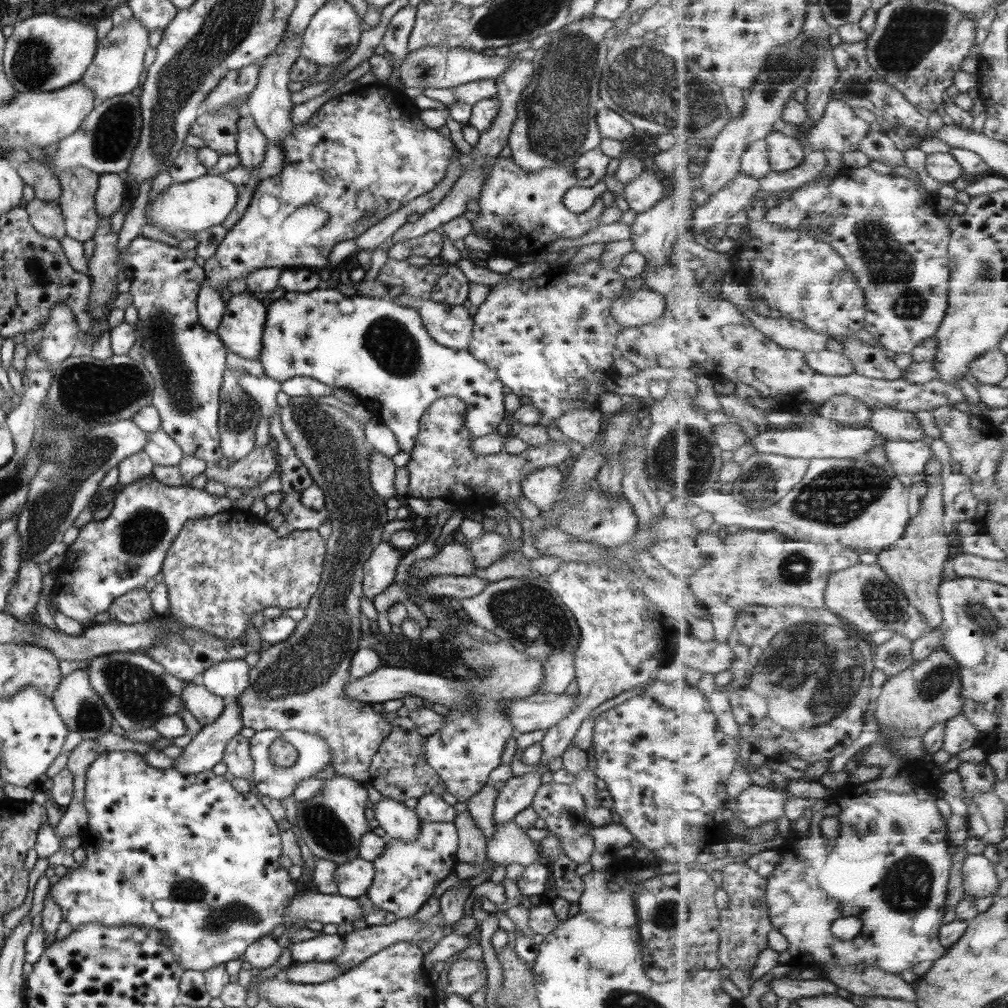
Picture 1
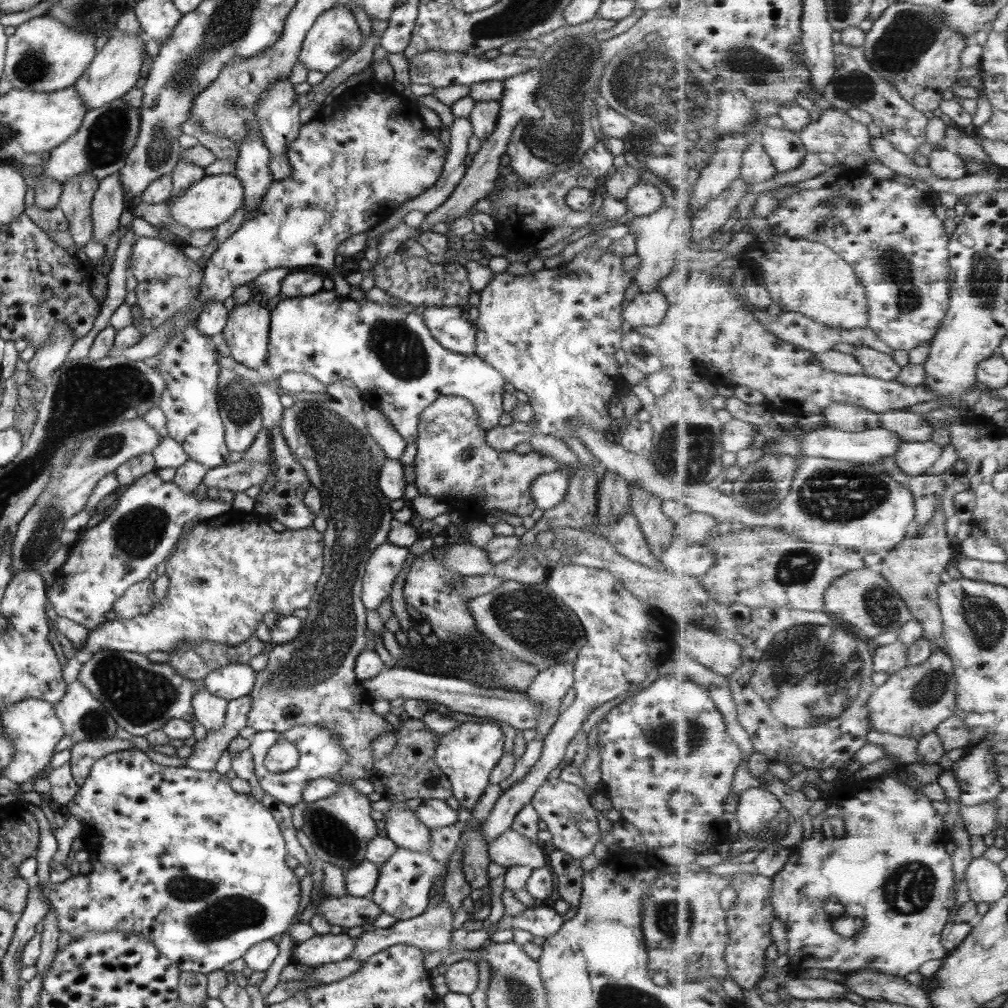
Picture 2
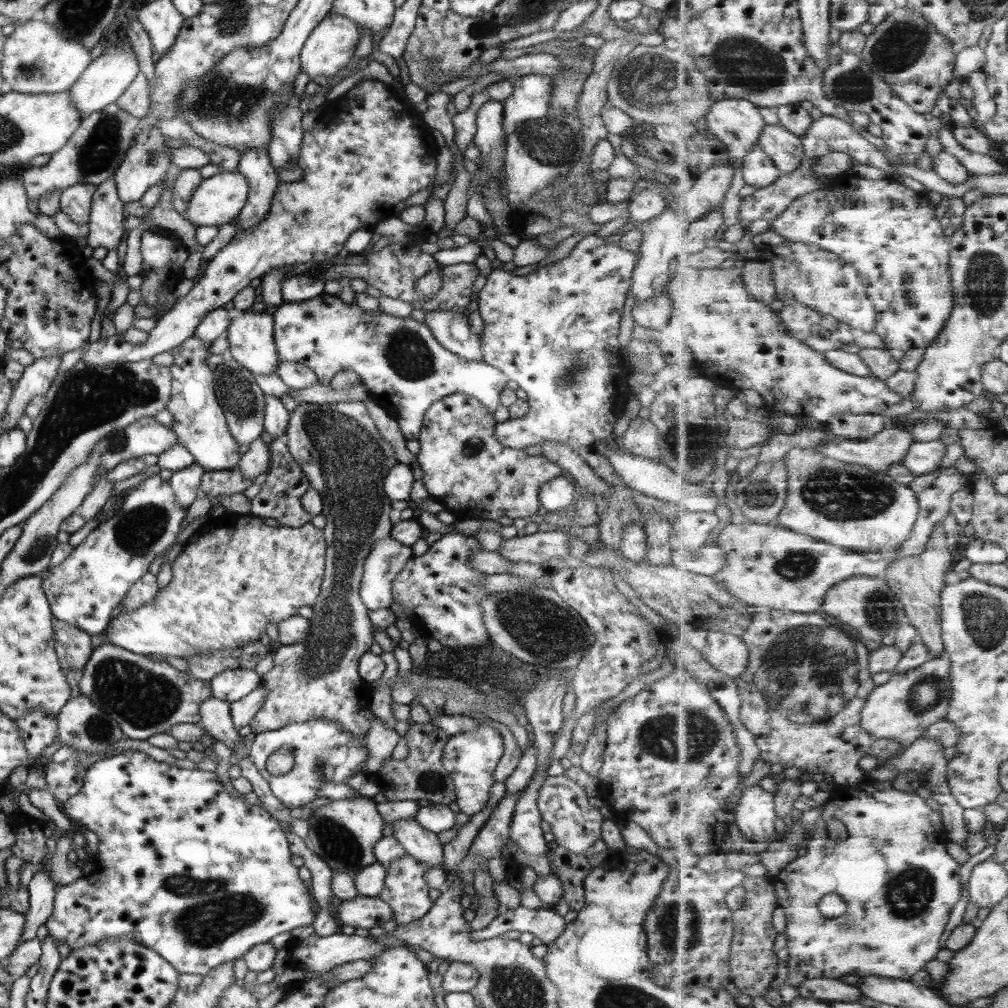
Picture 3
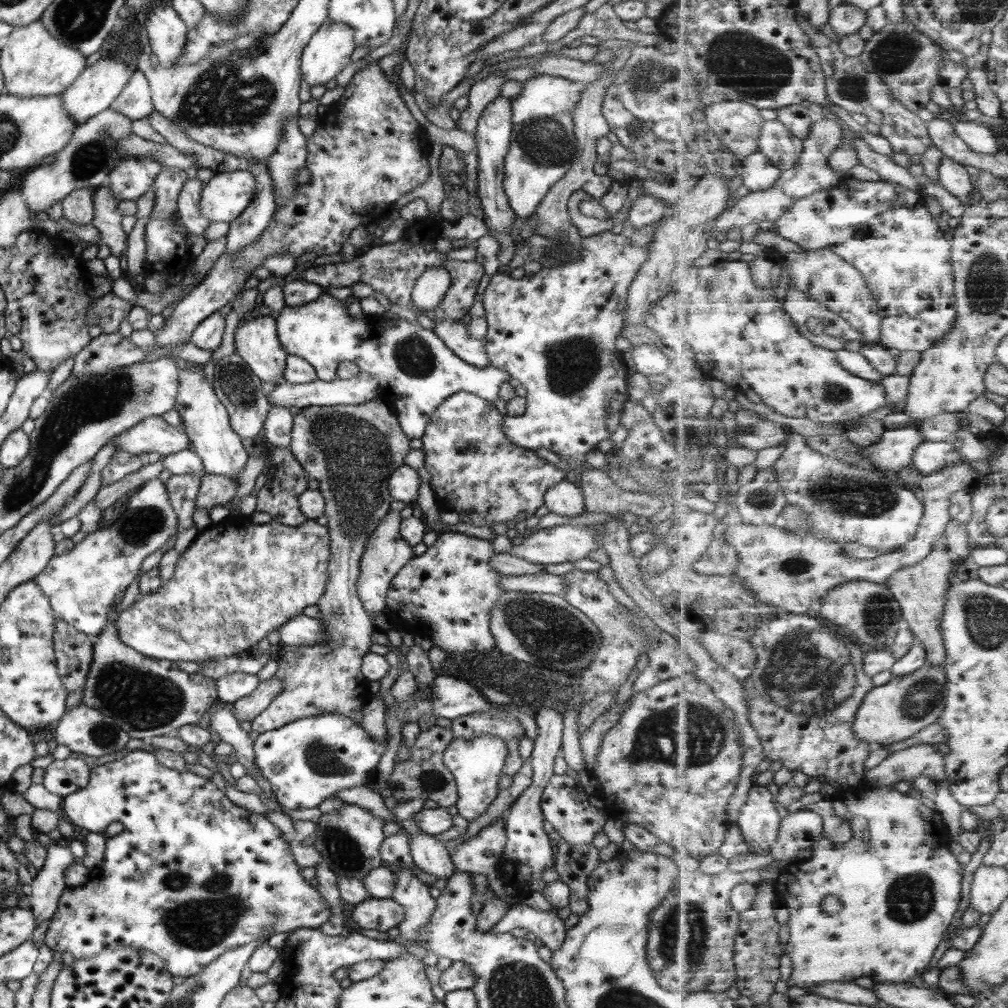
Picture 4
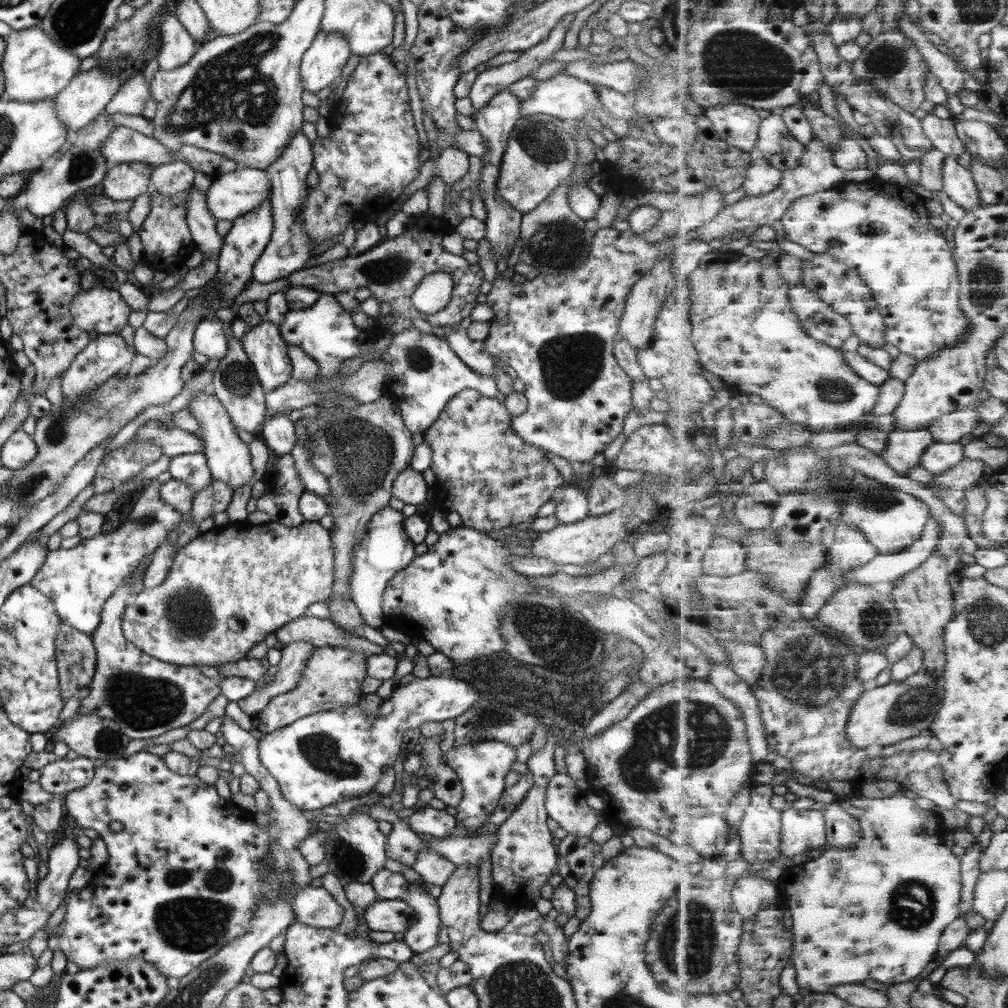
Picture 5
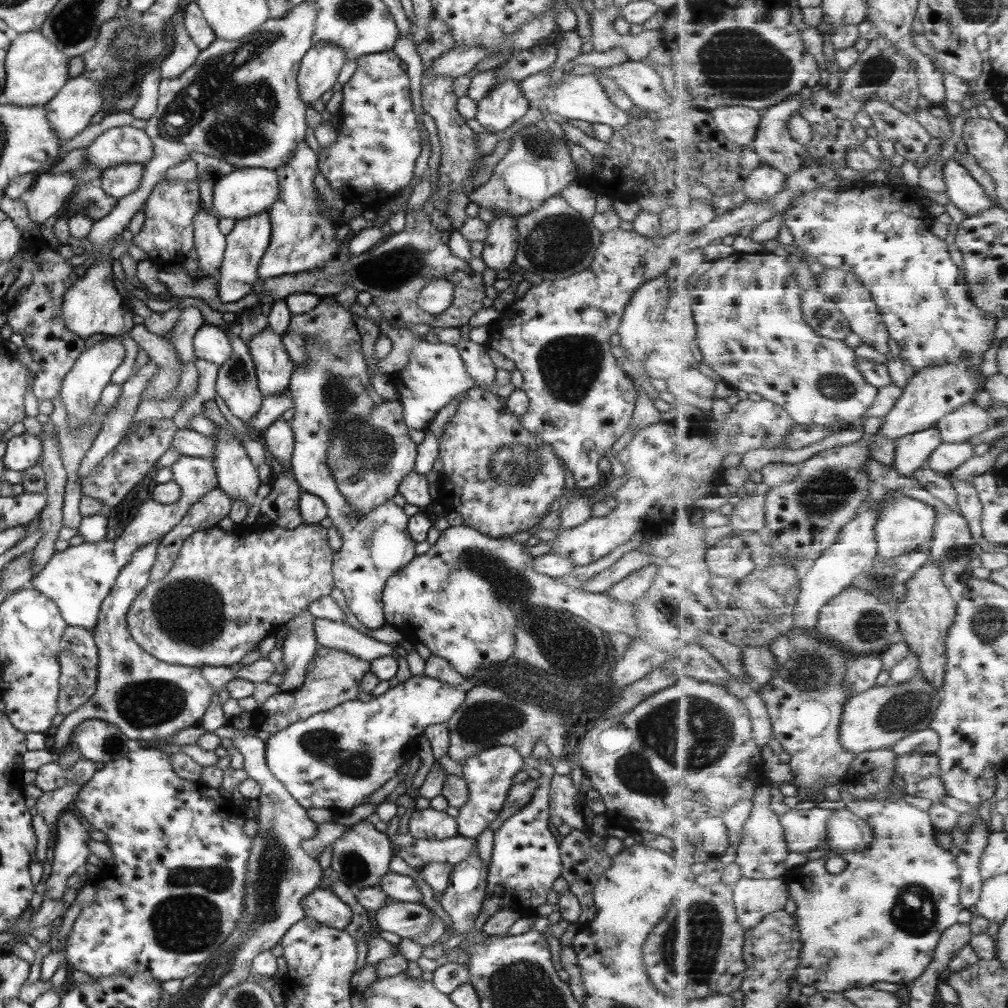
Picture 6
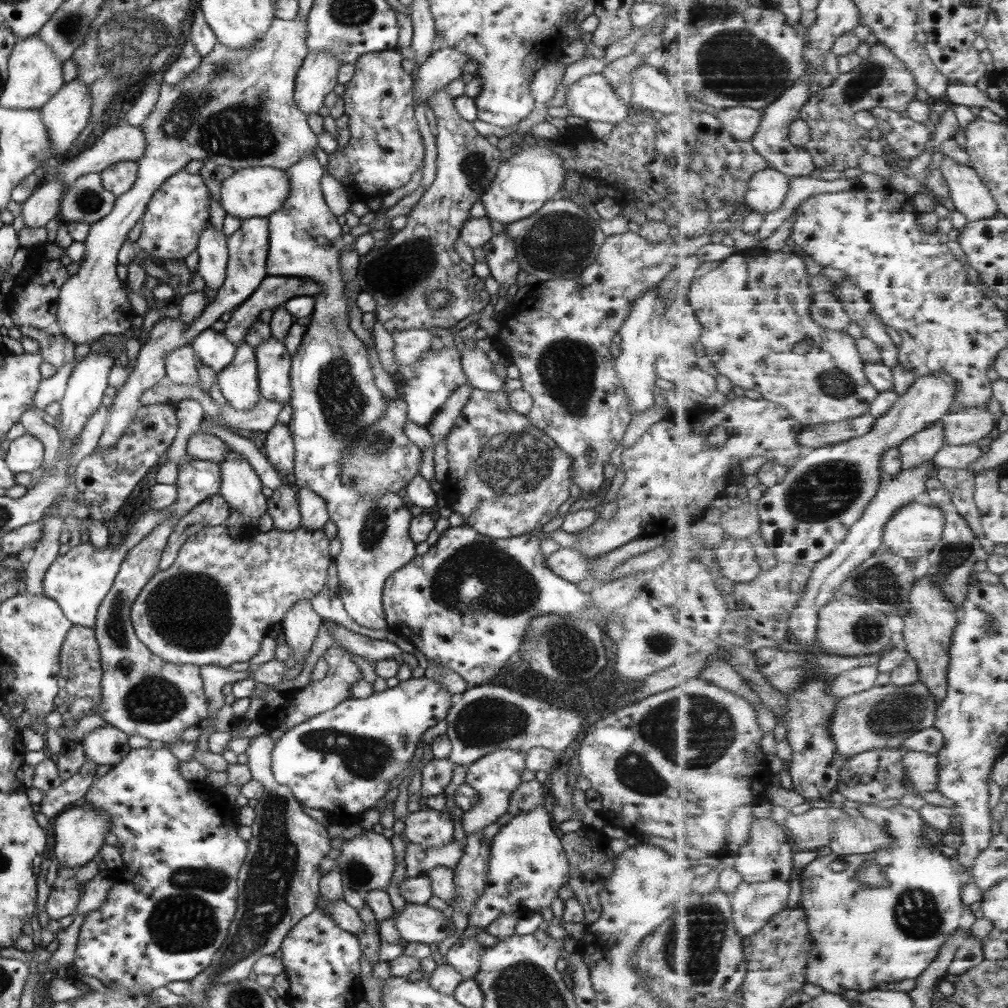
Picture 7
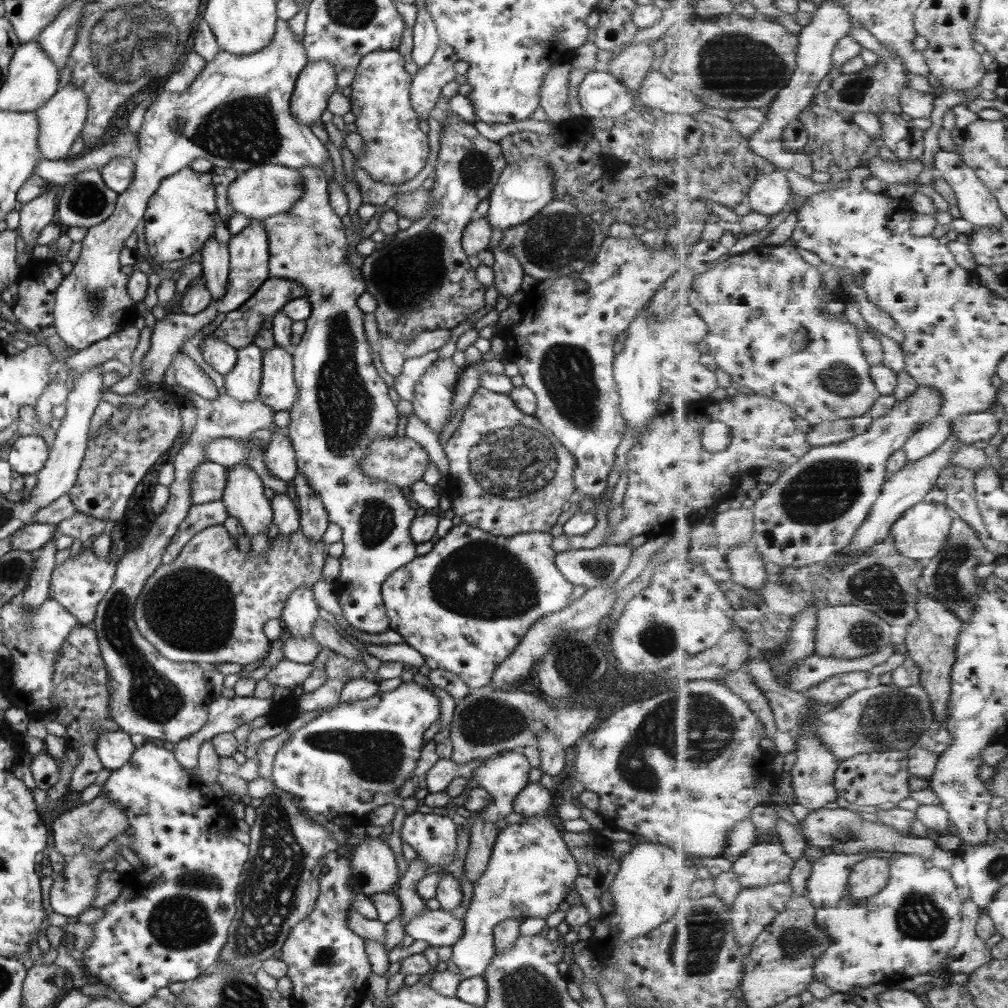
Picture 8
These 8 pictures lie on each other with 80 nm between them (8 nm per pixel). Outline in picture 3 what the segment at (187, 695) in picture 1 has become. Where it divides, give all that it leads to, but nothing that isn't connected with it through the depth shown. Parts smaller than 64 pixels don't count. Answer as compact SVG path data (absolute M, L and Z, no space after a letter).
M206 696L198 706L198 724L212 740L215 739L227 748L235 749L239 762L243 757L247 757L248 747L242 744L242 738L233 729L229 711L229 703Z

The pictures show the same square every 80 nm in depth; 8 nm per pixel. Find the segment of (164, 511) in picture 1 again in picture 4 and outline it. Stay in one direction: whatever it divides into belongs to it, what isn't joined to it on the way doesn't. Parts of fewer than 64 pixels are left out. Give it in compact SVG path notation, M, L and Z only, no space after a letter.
M155 477L154 479L148 480L147 482L142 483L142 485L137 489L130 498L129 504L126 504L125 511L121 513L110 525L106 527L100 527L95 532L87 533L87 535L72 549L67 552L64 552L61 555L53 555L51 560L43 567L43 570L36 574L33 580L36 582L36 585L41 590L41 593L49 600L49 605L51 606L51 611L53 611L53 617L72 628L75 628L78 632L81 632L85 635L99 635L101 631L103 631L103 627L105 627L105 623L107 623L107 617L109 617L109 611L111 611L111 605L117 605L121 603L123 598L125 589L129 584L131 584L131 580L139 574L139 568L141 568L141 561L145 556L149 556L149 554L153 554L155 550L159 550L161 546L164 546L165 542L169 540L169 536L173 536L176 534L178 523L178 516L175 514L175 511L171 508L171 505L168 501L167 489L163 482L160 479Z

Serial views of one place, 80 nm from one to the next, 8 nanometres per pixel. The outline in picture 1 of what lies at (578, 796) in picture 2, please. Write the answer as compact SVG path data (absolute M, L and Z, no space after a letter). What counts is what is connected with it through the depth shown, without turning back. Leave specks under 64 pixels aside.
M556 782L540 784L531 799L530 807L539 818L544 820L546 830L557 835L567 858L575 864L585 864L589 860L590 854L594 851L590 837L590 828L593 826L589 819L585 818L583 799L572 785Z

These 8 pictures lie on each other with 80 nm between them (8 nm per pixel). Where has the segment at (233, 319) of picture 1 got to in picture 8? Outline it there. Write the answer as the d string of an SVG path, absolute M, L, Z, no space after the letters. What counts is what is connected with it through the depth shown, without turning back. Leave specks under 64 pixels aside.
M273 345L262 350L262 365L258 399L274 412L290 410L297 399L297 387L292 375L289 350Z

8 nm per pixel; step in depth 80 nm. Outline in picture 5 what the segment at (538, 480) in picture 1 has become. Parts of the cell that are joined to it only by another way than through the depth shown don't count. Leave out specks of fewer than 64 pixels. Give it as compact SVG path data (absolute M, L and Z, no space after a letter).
M565 483L550 494L549 500L553 502L559 524L573 524L587 516L587 499L571 483Z

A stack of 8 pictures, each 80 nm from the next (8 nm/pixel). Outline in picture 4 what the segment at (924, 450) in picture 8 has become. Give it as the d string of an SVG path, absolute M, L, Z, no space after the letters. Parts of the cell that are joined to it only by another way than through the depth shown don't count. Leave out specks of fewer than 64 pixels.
M915 426L886 429L885 434L871 446L859 447L870 464L882 470L900 471L913 466L914 454L926 435Z

